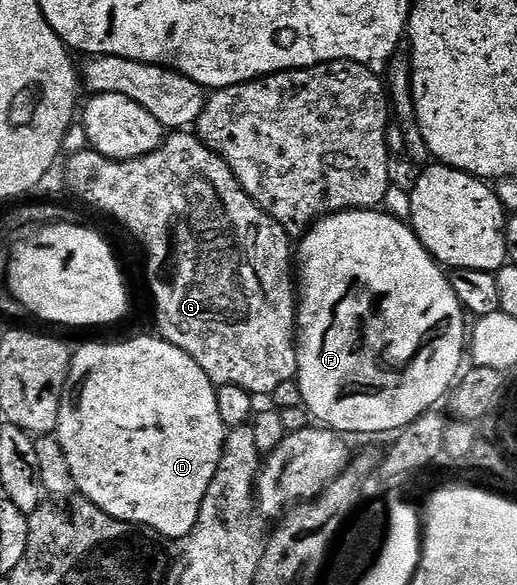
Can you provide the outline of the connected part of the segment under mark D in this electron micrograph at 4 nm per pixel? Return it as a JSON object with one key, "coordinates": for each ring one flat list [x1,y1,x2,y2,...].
{"coordinates":[[161,336,153,337,130,338,127,342,90,342,87,346,73,351,66,386,62,390,62,403,58,409,56,437,68,460,73,485,76,490,78,486,77,493,81,497,87,498,89,502,96,504,96,508,100,508,116,520,131,522,133,526,143,527,166,540,171,540,170,538,183,540,192,532,193,525,197,522,201,501,204,500,205,492,212,483,217,465,220,463,228,427,220,420,218,391,204,372,204,368,200,368,200,364,196,364,196,360,188,356,188,352,176,348,171,342,165,342]]}

